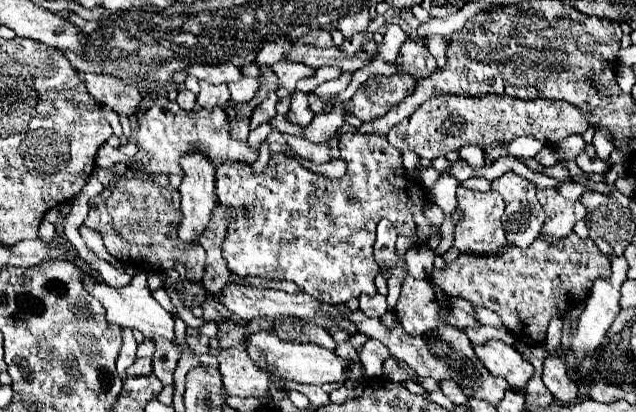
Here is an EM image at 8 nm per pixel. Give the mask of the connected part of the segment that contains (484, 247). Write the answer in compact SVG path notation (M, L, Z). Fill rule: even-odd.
M473 191L473 225L457 225L453 247L461 253L497 253L507 245L501 215L505 203L499 193Z

